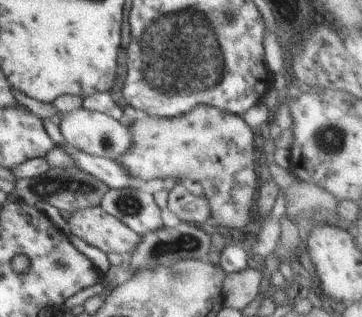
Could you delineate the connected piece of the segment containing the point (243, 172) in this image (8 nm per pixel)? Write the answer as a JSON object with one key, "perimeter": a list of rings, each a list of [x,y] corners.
{"perimeter":[[[200,104],[196,107],[193,107],[190,111],[188,111],[188,113],[180,114],[179,116],[173,118],[159,118],[158,116],[140,114],[139,117],[135,119],[132,127],[129,127],[128,129],[132,134],[132,147],[118,162],[121,163],[121,166],[124,166],[127,169],[127,172],[132,179],[137,181],[154,181],[154,179],[166,180],[167,178],[170,178],[172,182],[175,183],[185,178],[191,178],[203,186],[204,194],[207,195],[210,206],[212,206],[215,211],[213,212],[213,219],[222,225],[230,227],[233,230],[241,229],[243,231],[245,225],[248,225],[250,217],[252,217],[252,212],[256,207],[254,193],[256,193],[256,188],[259,186],[259,171],[256,168],[257,163],[254,161],[254,155],[256,152],[254,148],[252,128],[243,120],[241,116],[228,113],[223,109],[218,109],[217,107],[211,105]]]}

